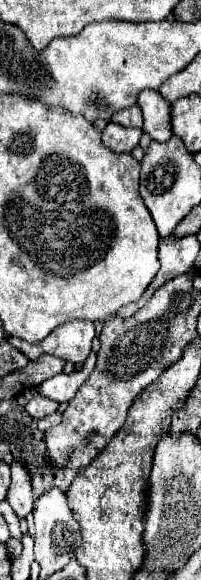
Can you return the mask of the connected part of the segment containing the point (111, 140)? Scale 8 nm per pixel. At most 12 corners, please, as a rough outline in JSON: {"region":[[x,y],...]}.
{"region":[[108,123],[102,141],[114,153],[130,153],[142,129]]}

